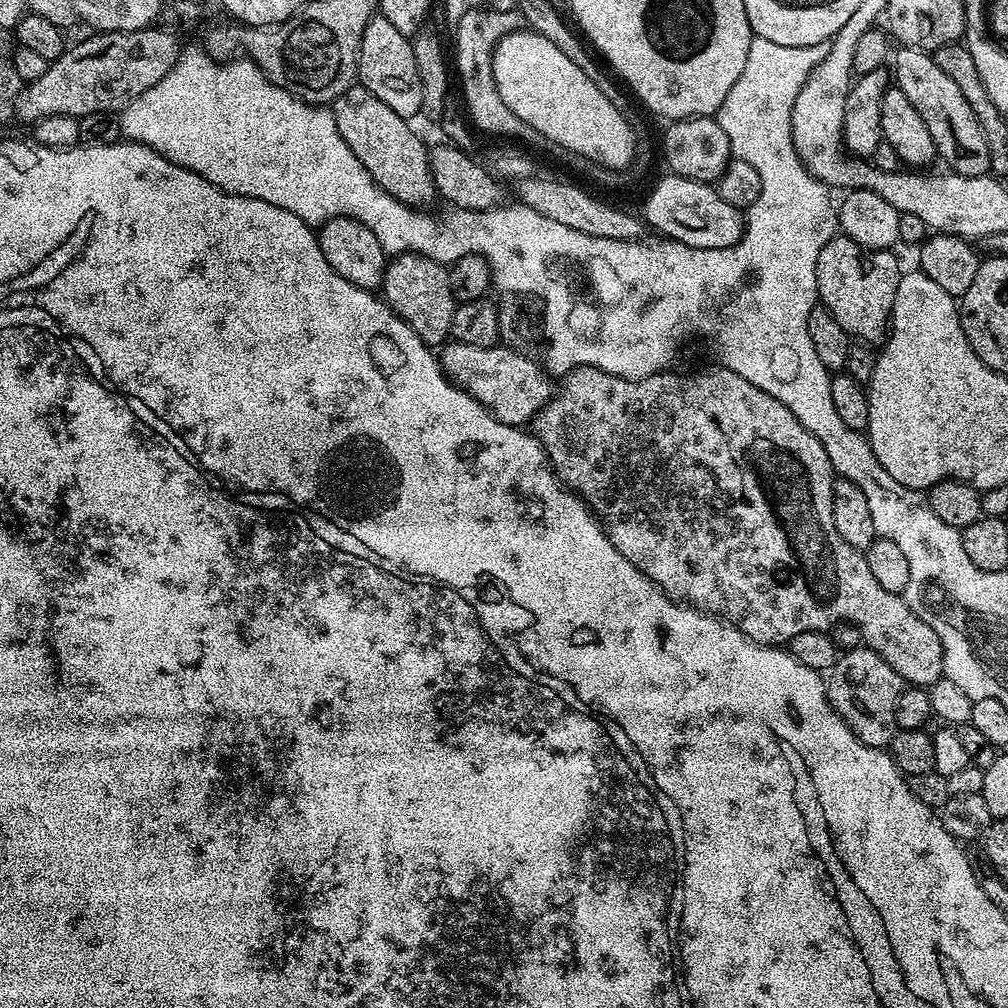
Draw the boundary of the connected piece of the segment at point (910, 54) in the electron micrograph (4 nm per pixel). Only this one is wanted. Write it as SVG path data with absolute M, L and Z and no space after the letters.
M900 46L895 49L890 68L894 73L895 87L906 94L906 99L914 105L918 114L922 114L922 122L926 122L926 127L930 129L937 157L941 161L945 160L957 176L989 175L990 154L986 150L982 126L974 110L970 110L970 102L966 102L962 90L958 90L957 84L938 67L935 55L920 48Z

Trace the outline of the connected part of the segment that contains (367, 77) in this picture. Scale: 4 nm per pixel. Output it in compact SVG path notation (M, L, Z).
M382 15L373 16L366 26L360 43L360 57L356 63L359 83L378 102L386 102L394 114L405 118L420 116L422 112L422 78L418 78L418 62L414 62L412 40L397 30Z

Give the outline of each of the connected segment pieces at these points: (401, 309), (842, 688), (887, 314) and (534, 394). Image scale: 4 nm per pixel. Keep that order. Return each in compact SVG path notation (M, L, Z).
M392 256L384 270L382 299L399 320L406 322L406 326L422 338L424 344L440 346L451 337L457 302L450 290L448 268L429 256Z
M861 646L843 653L827 673L826 687L828 701L832 703L833 710L844 719L846 726L850 726L850 730L863 744L871 748L883 749L887 749L891 745L892 739L895 738L898 731L896 711L898 710L898 698L902 691L902 681L894 669L873 648Z
M837 234L822 246L822 254L818 254L816 294L819 303L853 341L876 346L885 339L892 319L894 294L902 275L894 253L892 250L874 252L858 246L849 236Z
M452 340L439 349L438 359L445 376L469 392L489 414L503 424L527 425L547 406L554 395L552 380L531 360L512 348L497 346L466 346L466 342Z

